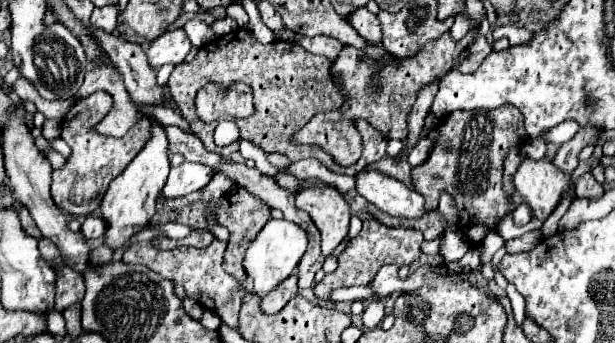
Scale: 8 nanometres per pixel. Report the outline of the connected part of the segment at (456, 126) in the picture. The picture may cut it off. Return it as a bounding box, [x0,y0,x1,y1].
[412,106,526,230]

